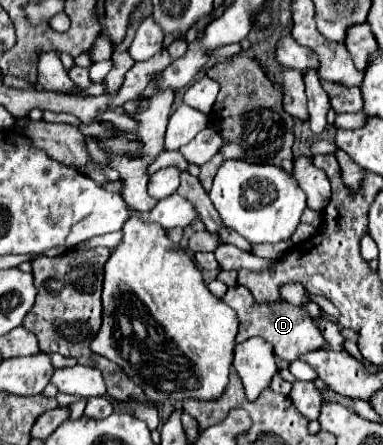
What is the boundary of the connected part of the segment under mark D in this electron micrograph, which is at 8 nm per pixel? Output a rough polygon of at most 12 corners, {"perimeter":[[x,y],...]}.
{"perimeter":[[230,286],[222,300],[238,312],[238,344],[266,338],[294,362],[328,348],[314,318],[280,298],[258,304]]}

